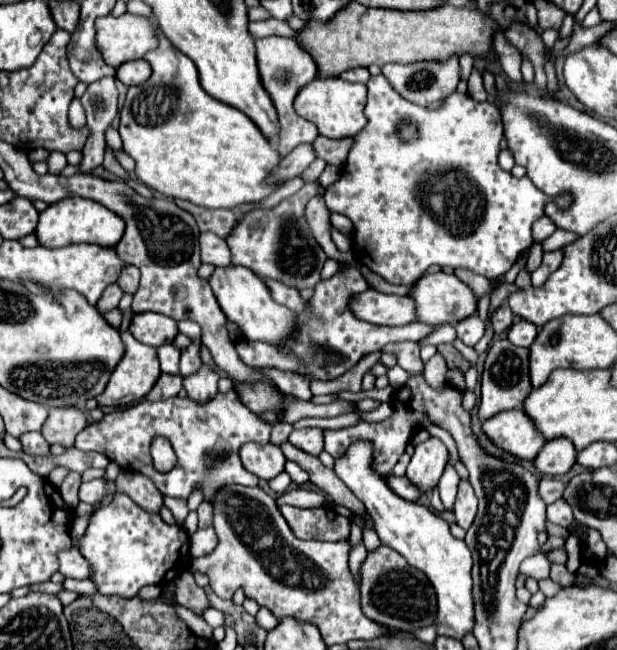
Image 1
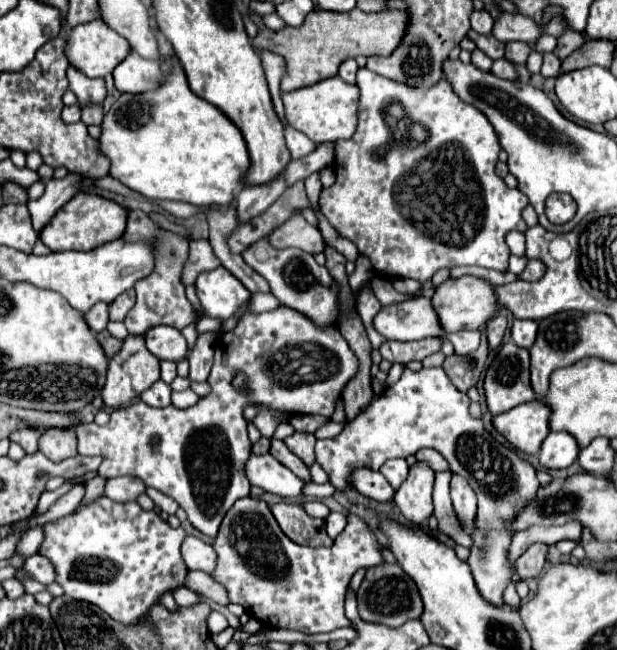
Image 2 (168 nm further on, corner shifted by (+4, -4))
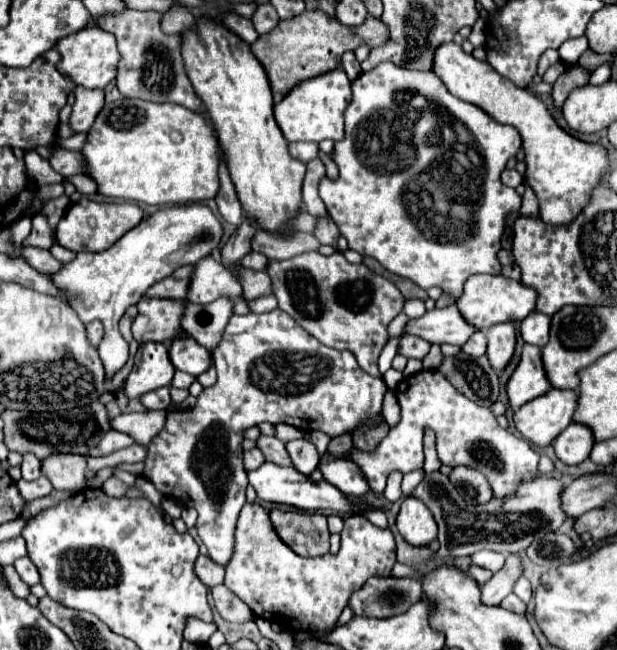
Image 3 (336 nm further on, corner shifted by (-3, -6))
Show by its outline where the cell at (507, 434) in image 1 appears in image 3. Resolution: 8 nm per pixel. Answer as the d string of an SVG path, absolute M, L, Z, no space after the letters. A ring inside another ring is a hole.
M552 388L514 412L518 432L536 446L548 446L572 422L578 406L576 390Z

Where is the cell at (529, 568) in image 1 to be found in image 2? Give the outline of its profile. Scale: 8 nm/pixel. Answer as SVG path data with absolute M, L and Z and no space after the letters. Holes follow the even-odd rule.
M533 544L529 546L517 560L515 568L521 580L525 578L537 578L545 566L545 556L547 556L547 544Z

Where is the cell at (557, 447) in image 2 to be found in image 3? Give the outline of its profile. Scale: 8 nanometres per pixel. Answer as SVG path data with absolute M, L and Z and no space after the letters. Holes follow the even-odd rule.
M572 422L554 440L554 450L564 464L580 464L590 456L592 444L594 444L592 430L580 422Z

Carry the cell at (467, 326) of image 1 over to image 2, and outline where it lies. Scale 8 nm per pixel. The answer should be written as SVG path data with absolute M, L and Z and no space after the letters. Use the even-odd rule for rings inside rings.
M459 330L447 334L447 340L455 346L455 354L469 354L479 346L479 330Z

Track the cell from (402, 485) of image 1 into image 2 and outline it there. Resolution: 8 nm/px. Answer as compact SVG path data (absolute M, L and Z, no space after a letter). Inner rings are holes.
M355 470L355 474L351 476L351 482L355 482L353 488L357 488L363 496L377 500L377 502L391 502L393 512L401 516L399 509L393 502L395 490L393 486L387 482L387 478L383 478L381 472L371 472L371 470Z

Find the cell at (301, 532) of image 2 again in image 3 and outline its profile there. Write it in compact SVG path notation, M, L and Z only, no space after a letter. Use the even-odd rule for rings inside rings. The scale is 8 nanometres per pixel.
M280 508L270 510L270 522L282 542L298 556L324 556L330 550L330 532L324 514L284 512Z

